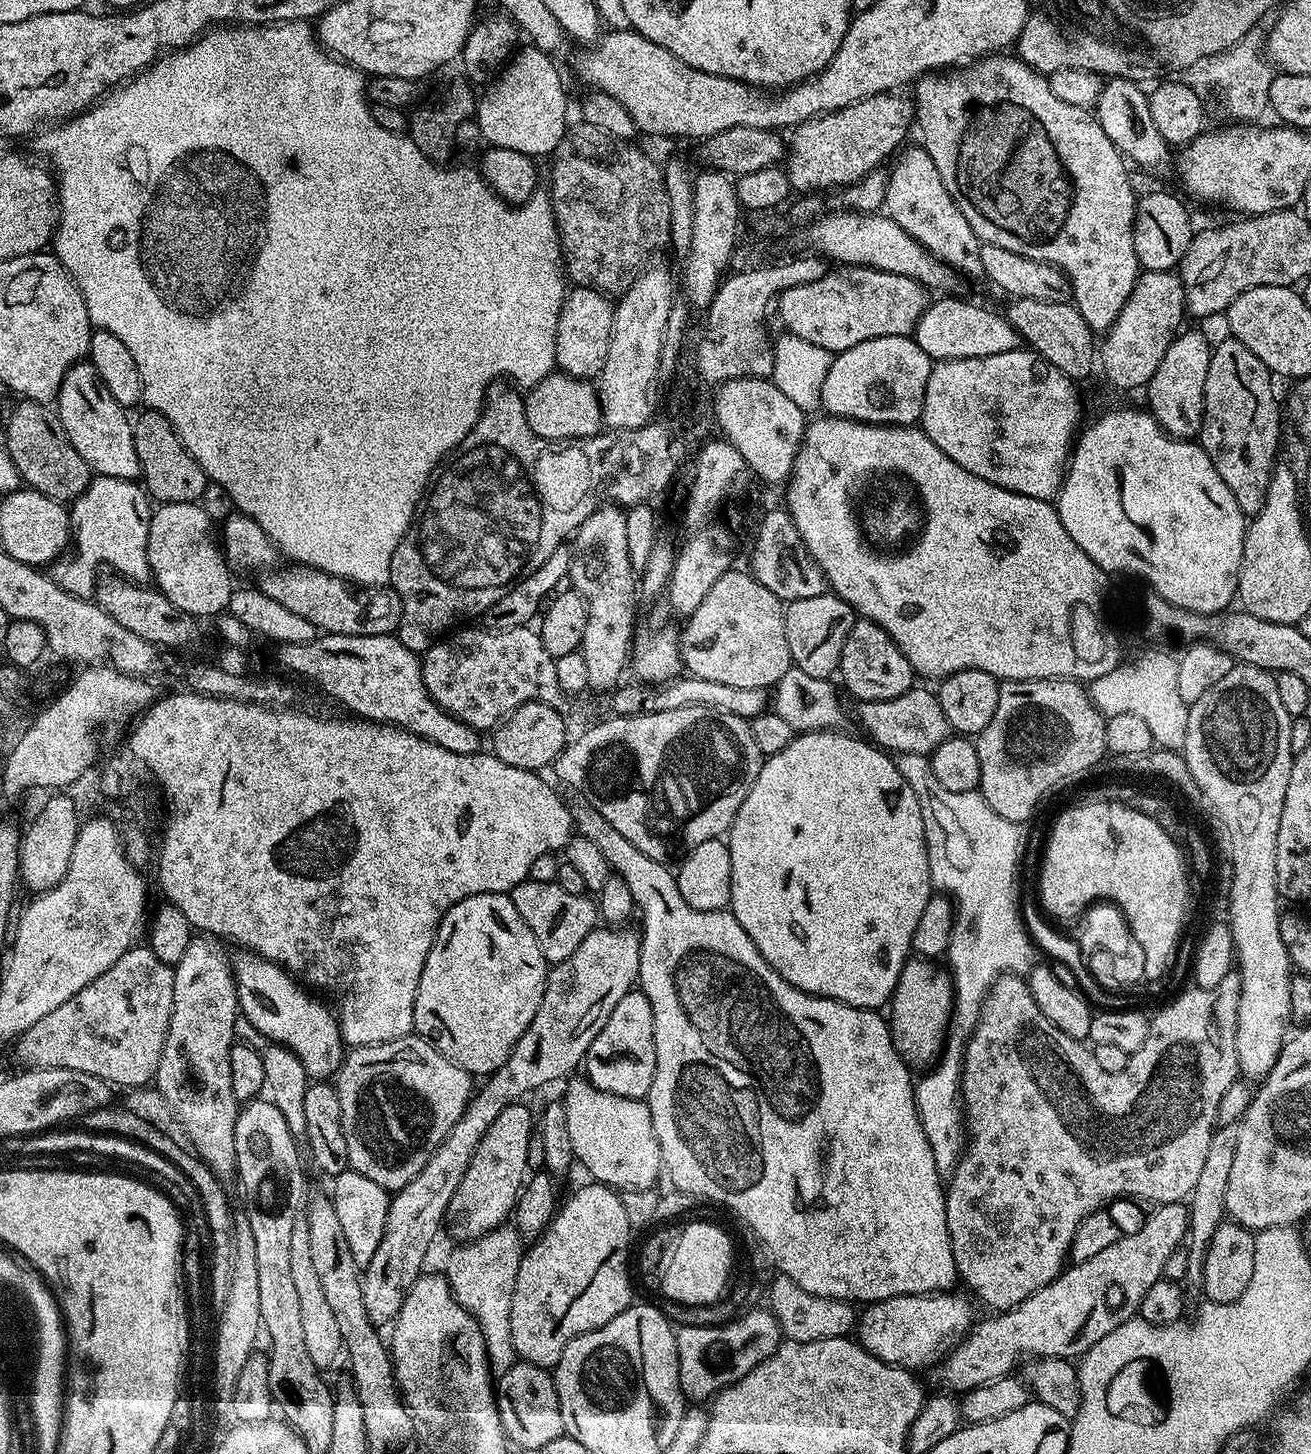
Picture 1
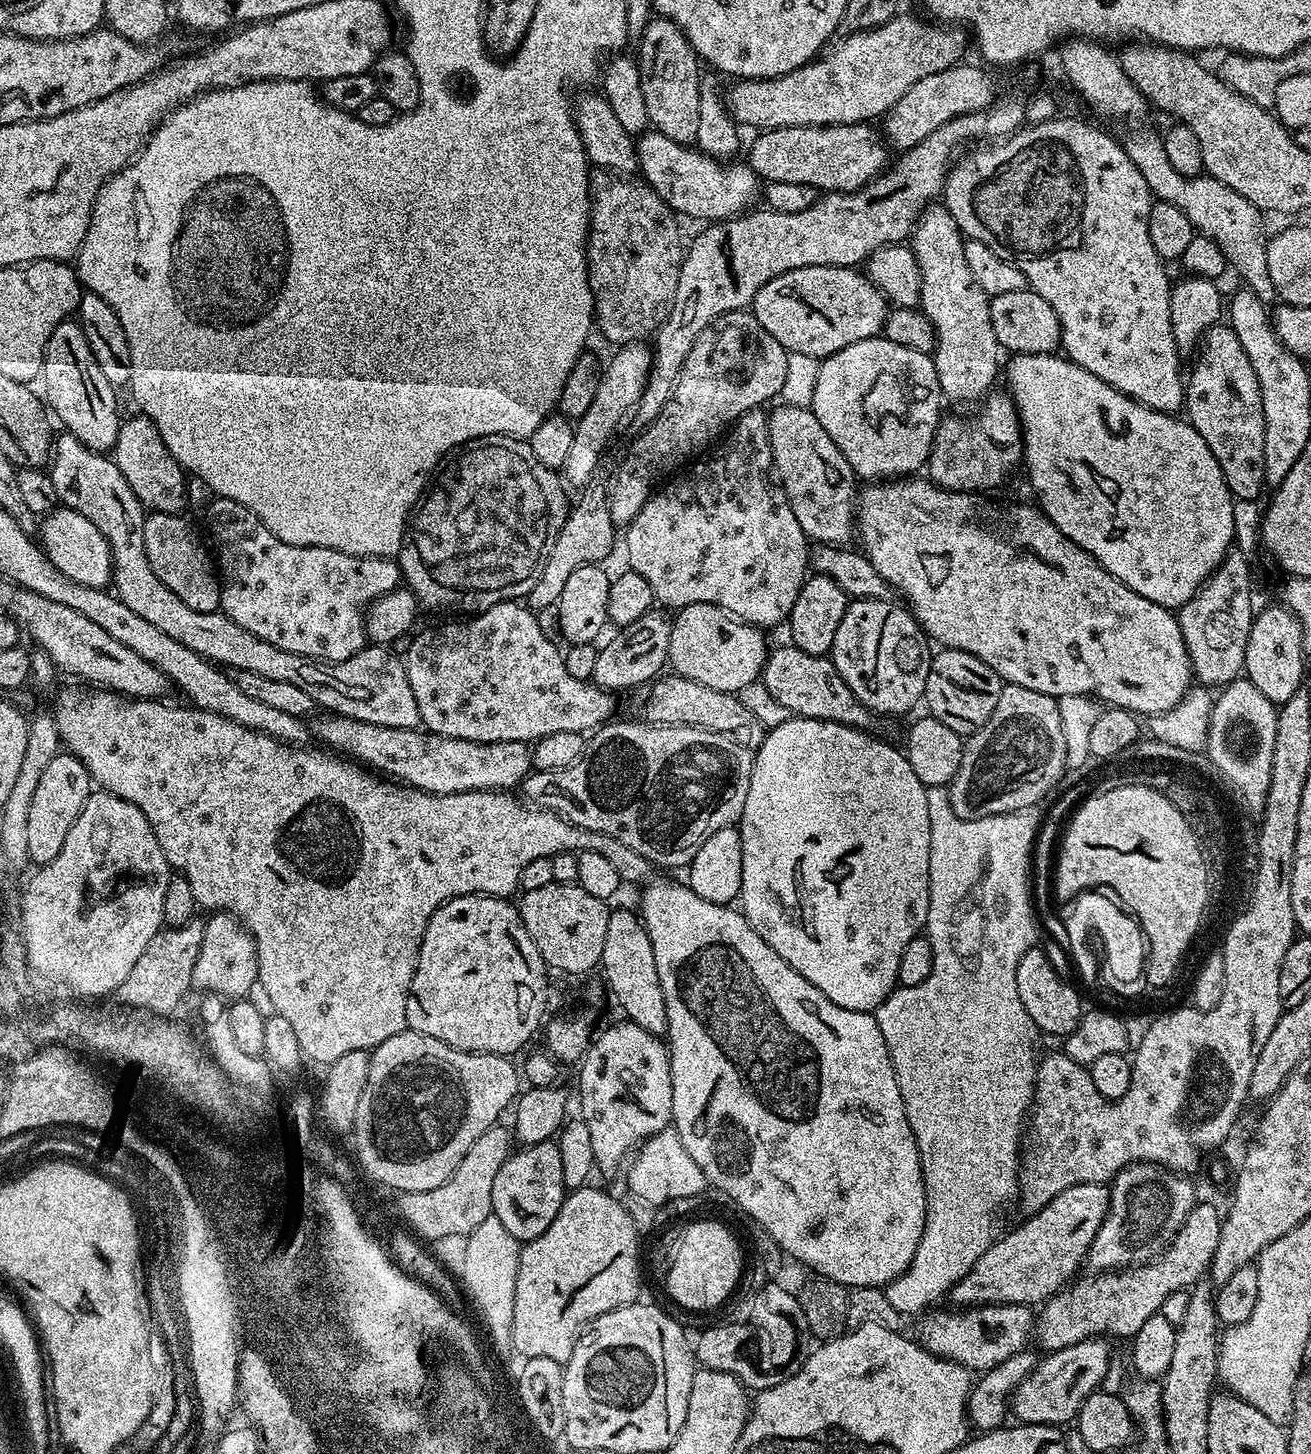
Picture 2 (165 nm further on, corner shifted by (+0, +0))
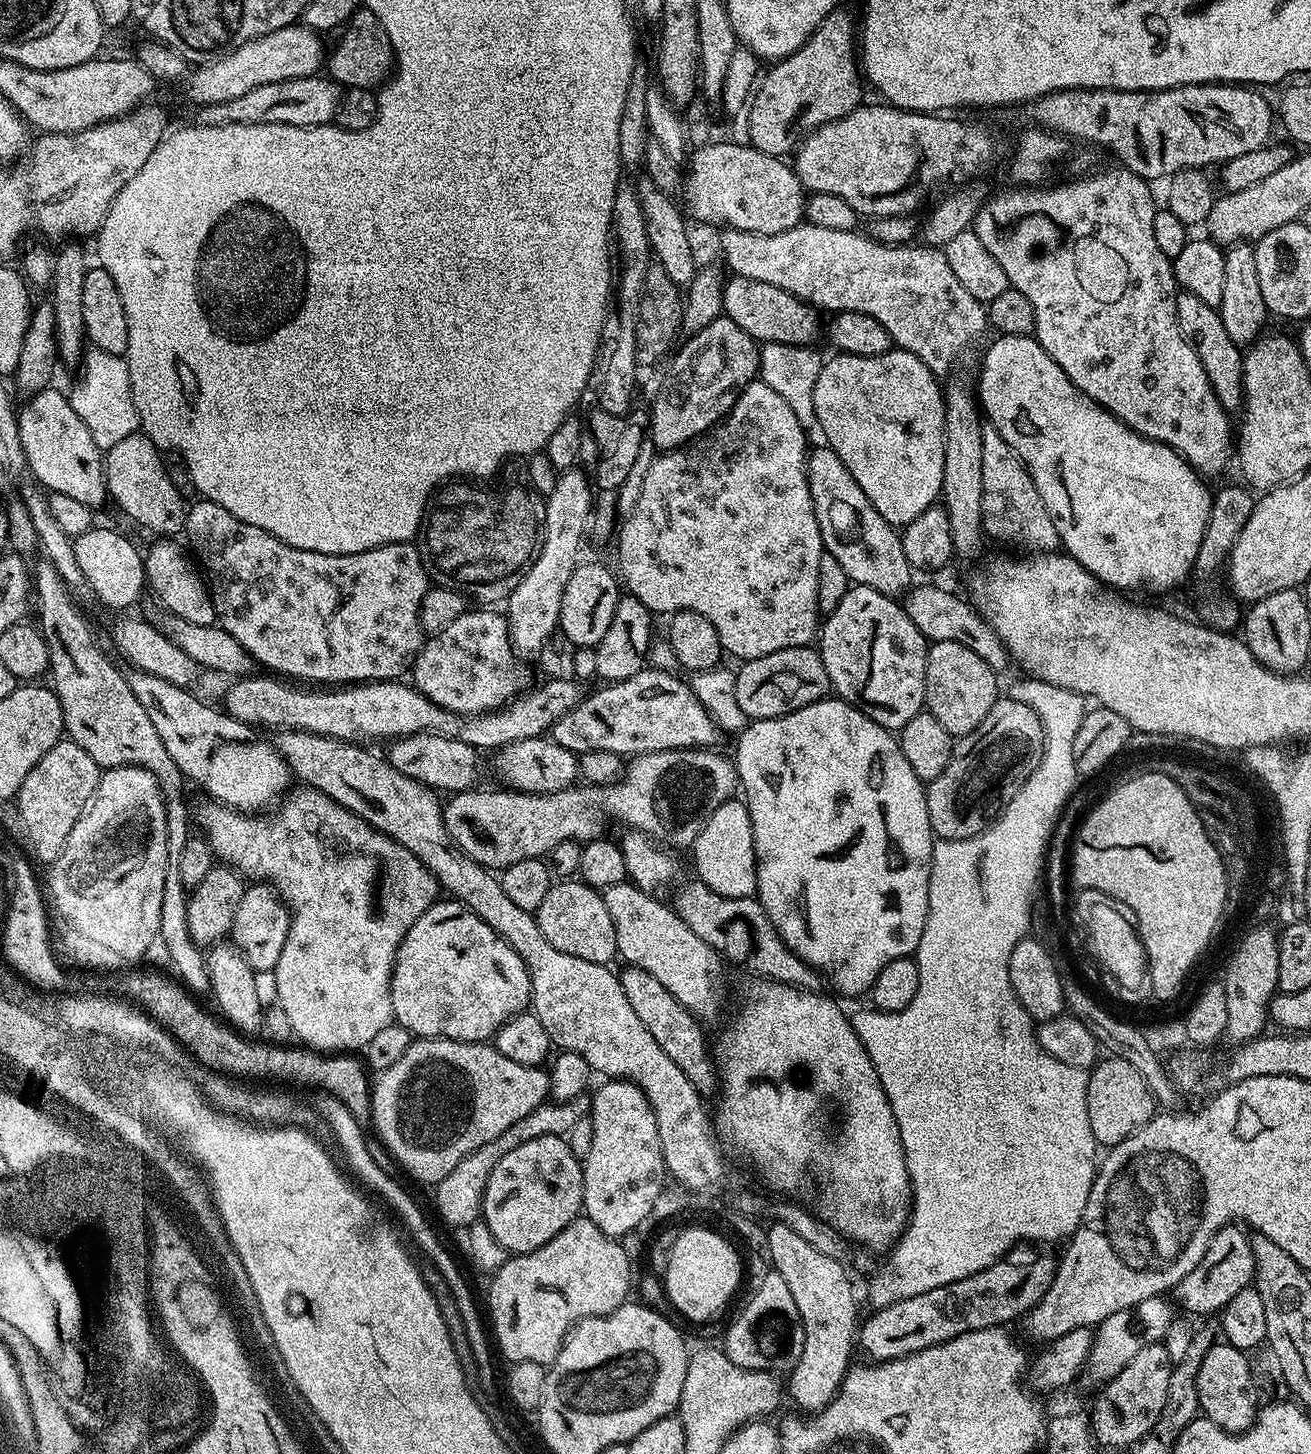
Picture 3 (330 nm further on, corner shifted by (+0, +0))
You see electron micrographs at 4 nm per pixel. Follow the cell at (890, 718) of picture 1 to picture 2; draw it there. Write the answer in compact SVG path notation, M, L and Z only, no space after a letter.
M791 642L785 644L785 648L773 647L769 651L768 660L764 663L762 683L793 717L825 720L861 730L871 729L873 712L856 700L856 695L850 686L846 686L842 674L838 674L828 656L806 654L806 650L798 650Z

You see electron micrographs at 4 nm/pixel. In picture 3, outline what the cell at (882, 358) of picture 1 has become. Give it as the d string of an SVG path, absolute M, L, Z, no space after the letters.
M893 350L873 356L836 354L825 359L814 386L814 410L827 447L842 458L846 470L862 486L862 494L893 526L914 522L922 510L941 499L944 469L944 392L941 381L914 354Z

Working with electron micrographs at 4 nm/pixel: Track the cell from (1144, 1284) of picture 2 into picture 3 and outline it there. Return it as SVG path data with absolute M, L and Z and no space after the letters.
M1229 1226L1218 1230L1206 1246L1206 1254L1202 1254L1202 1262L1182 1278L1174 1289L1174 1300L1188 1312L1196 1316L1208 1316L1211 1312L1219 1313L1224 1309L1232 1298L1243 1288L1253 1283L1256 1267L1254 1266L1254 1254L1249 1237L1244 1237L1245 1229L1240 1226Z

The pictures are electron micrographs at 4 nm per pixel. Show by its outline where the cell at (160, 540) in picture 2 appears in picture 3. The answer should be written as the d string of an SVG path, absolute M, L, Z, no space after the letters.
M172 538L157 539L157 544L153 546L144 556L144 579L150 592L160 599L160 604L165 608L165 613L182 618L186 622L190 622L194 626L213 626L217 623L214 602L212 601L209 587L205 577L202 575L201 569L188 561L188 556L175 543Z

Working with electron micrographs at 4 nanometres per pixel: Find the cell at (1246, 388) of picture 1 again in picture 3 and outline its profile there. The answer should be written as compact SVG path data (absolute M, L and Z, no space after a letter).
M1177 291L1176 317L1186 342L1192 345L1198 354L1198 362L1202 362L1202 370L1206 370L1210 378L1218 402L1222 402L1229 414L1235 413L1235 408L1237 411L1244 402L1244 352L1241 345L1233 342L1230 334L1226 334L1226 326L1222 326L1219 311L1206 306L1206 302L1202 302L1202 298L1195 294Z

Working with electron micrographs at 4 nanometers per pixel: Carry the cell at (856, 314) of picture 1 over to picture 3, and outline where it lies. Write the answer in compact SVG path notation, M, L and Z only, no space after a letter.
M733 275L724 285L724 307L723 315L729 316L734 322L738 322L738 326L742 326L742 330L746 330L746 334L750 334L752 339L760 344L769 344L770 342L782 342L783 344L803 344L805 346L815 345L816 339L821 339L822 324L820 328L821 313L817 311L811 304L805 304L794 294L790 294L786 290L780 290L778 286L770 286L770 282L754 282L750 278L742 278Z

